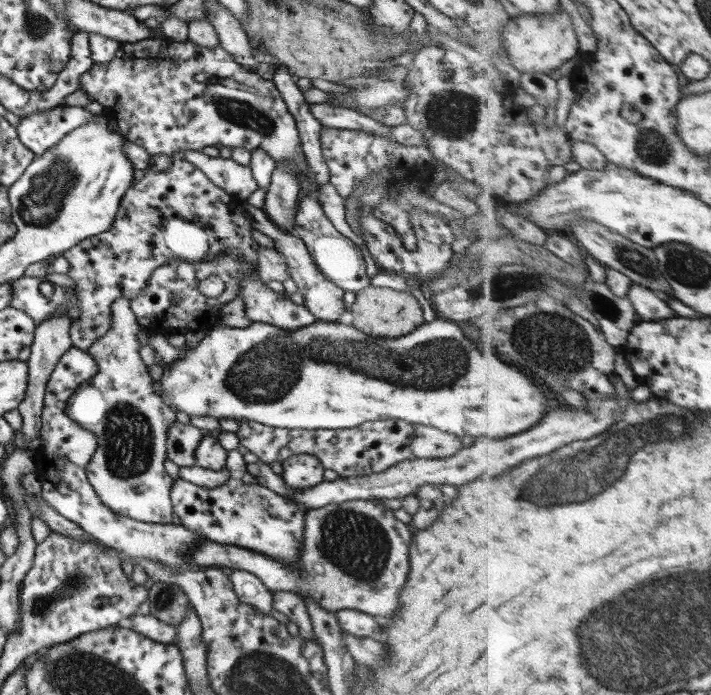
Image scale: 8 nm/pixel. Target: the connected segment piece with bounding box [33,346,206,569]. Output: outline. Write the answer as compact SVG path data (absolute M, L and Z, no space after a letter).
M73 346L60 357L46 383L39 430L39 438L43 444L33 458L41 479L41 495L58 514L71 522L76 522L86 533L116 551L122 551L131 557L158 561L172 569L188 567L190 566L186 560L188 551L194 549L200 541L206 541L206 538L181 525L140 523L116 514L100 500L92 483L86 477L86 467L88 462L92 461L98 447L96 434L73 422L68 417L67 405L72 394L81 384L96 377L96 372L98 372L96 359L88 351Z

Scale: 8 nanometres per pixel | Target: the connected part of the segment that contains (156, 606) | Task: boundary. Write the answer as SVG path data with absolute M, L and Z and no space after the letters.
M166 582L154 583L147 598L149 614L170 626L178 626L186 618L189 601L180 586Z

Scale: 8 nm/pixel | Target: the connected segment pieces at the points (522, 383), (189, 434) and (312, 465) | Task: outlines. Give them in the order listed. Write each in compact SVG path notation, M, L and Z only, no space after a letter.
M434 319L417 326L410 334L401 337L374 337L359 331L354 325L343 323L332 323L314 321L311 325L300 327L294 330L280 329L274 325L264 322L250 323L246 328L234 328L230 326L214 325L206 330L204 338L196 344L196 348L190 348L184 352L184 358L170 362L164 366L164 374L161 379L164 394L170 400L170 406L174 411L178 409L191 416L210 416L217 420L230 418L234 421L242 419L248 422L259 423L277 429L304 429L318 430L330 429L340 430L346 428L361 427L366 422L377 422L384 420L405 421L412 425L434 426L442 432L449 432L467 441L473 441L476 437L504 438L524 433L526 428L530 430L536 426L546 412L550 412L555 404L550 394L544 394L544 406L542 406L542 388L532 378L526 380L526 373L515 363L502 358L494 349L483 349L474 328L462 330L456 322L444 319Z
M174 422L166 433L167 459L180 468L196 464L194 454L204 433L201 428Z
M295 455L291 458L288 458L287 461L281 463L284 469L282 473L282 478L289 488L294 488L294 490L306 490L306 488L312 488L316 484L324 481L324 471L325 468L322 465L322 462L315 458L314 456L309 455Z

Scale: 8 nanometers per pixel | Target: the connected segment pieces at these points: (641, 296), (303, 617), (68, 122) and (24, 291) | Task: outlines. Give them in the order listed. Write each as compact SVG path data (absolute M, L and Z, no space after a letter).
M632 283L630 298L634 300L634 306L646 321L660 321L662 318L674 318L676 312L670 308L666 300L656 295L654 290L638 283Z
M272 591L272 606L288 616L289 620L297 624L299 636L306 640L315 640L315 632L308 608L300 594L292 591Z
M56 106L48 112L34 112L26 118L20 117L16 133L35 156L40 156L48 148L56 146L66 133L76 130L76 127L92 118L94 114L84 107Z
M26 275L10 281L12 283L10 306L26 313L34 319L34 322L40 323L44 322L48 316L56 314L60 310L60 306L64 304L70 322L76 322L82 311L80 311L78 297L75 293L68 293L68 291L64 291L64 287L52 284L53 293L49 298L46 298L38 289L44 281L46 281L45 277L29 277Z

